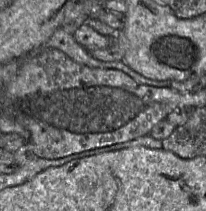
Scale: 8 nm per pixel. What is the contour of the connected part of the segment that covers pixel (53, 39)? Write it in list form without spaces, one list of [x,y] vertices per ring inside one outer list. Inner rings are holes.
[[[61,27],[56,29],[50,38],[44,42],[46,48],[56,48],[64,52],[72,60],[77,63],[87,65],[94,68],[116,69],[121,70],[129,75],[133,80],[142,85],[153,87],[169,87],[168,80],[158,81],[144,77],[126,65],[123,61],[101,61],[94,58],[91,53],[82,47],[74,38],[72,33],[69,33]]]

